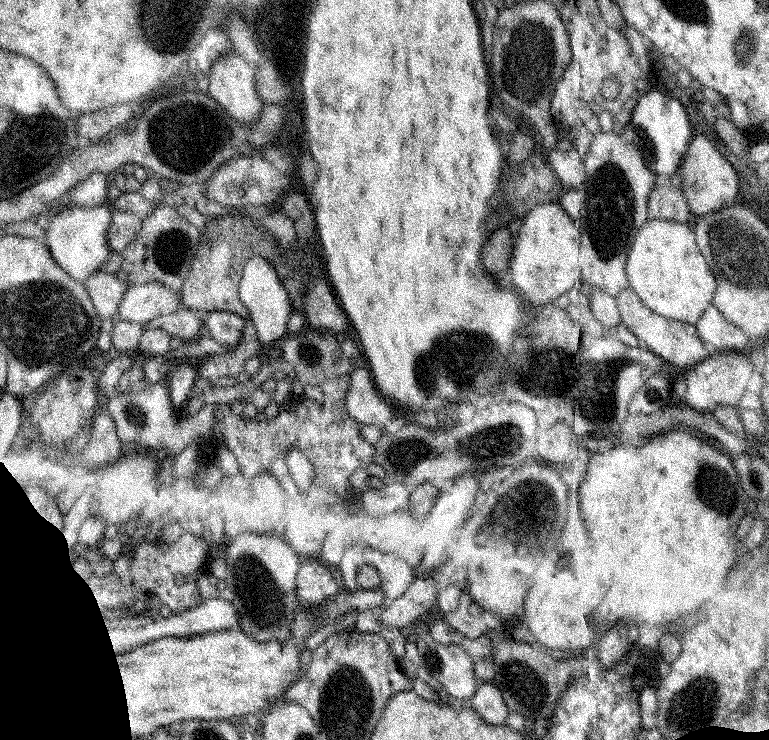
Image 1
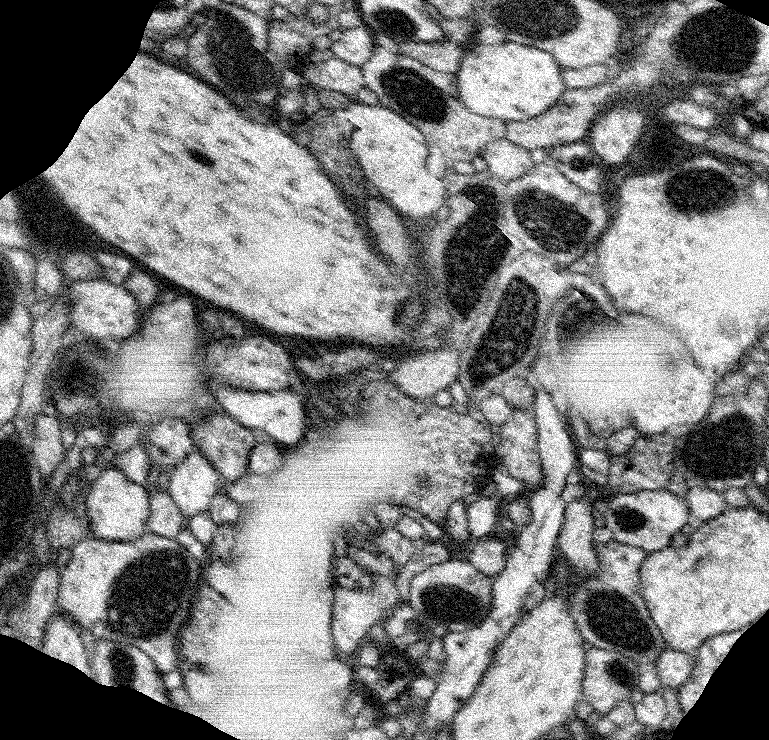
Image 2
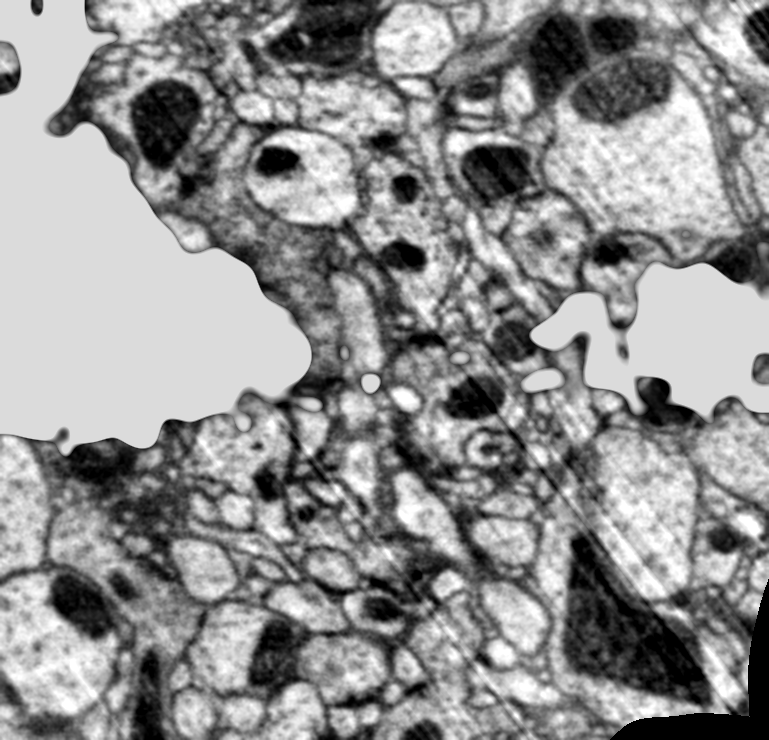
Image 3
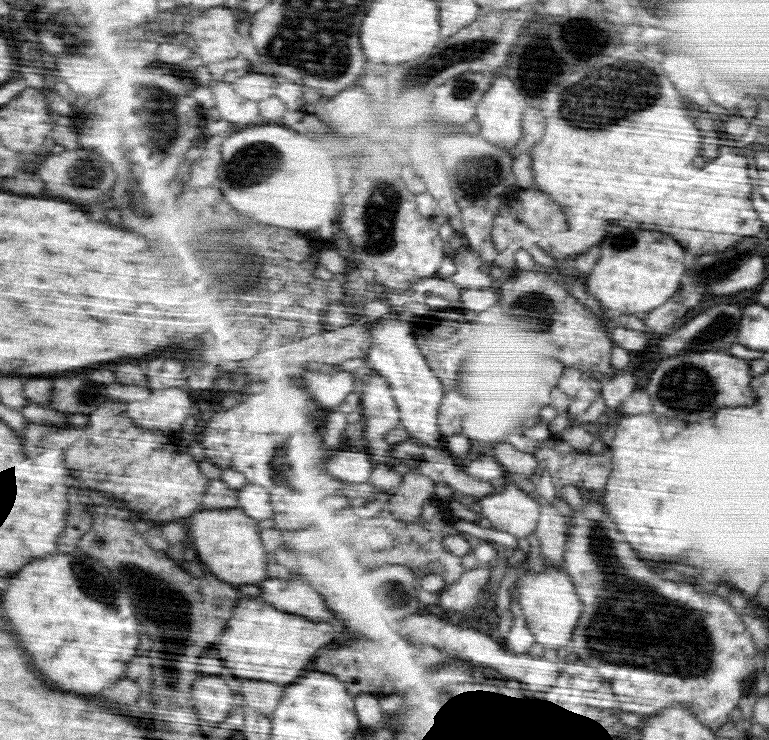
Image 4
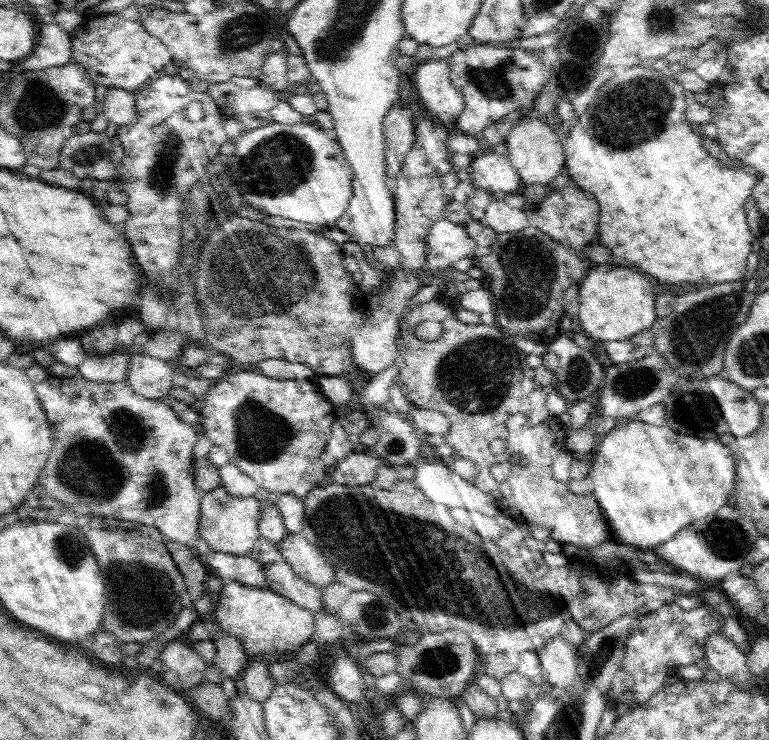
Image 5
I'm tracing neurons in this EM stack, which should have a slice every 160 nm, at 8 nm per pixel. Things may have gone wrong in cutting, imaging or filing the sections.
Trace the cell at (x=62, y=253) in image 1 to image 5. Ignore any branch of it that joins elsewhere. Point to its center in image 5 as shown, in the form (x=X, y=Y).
(x=229, y=525)

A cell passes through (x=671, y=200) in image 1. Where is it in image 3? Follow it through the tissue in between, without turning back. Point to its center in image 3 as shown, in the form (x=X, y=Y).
(x=289, y=87)

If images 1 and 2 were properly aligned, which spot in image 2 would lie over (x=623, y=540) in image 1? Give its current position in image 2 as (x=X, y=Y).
(x=675, y=283)

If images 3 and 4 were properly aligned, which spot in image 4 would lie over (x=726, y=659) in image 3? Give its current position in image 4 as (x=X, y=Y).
(x=740, y=643)

